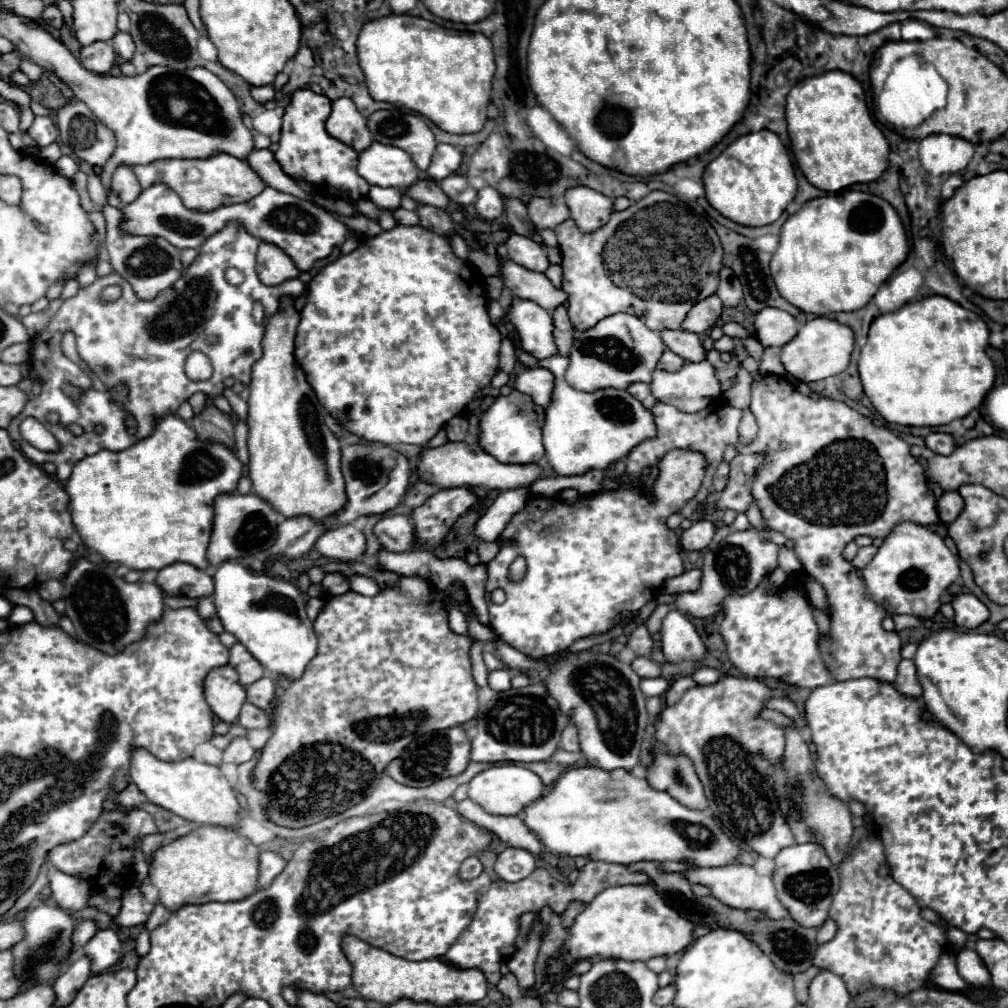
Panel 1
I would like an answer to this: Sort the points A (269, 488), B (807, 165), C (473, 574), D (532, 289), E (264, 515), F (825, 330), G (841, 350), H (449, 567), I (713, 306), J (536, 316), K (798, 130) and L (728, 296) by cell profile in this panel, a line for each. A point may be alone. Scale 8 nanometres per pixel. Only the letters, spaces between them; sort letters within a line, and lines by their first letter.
A
B K
C H
D
E
F G
I
J
L

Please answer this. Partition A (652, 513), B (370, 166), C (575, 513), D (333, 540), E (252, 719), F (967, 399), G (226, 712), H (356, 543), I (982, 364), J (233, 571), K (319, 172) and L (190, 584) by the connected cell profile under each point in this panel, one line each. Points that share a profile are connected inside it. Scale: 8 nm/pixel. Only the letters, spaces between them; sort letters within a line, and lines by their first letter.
A C
B
D H
E
F I
G
J
K
L

